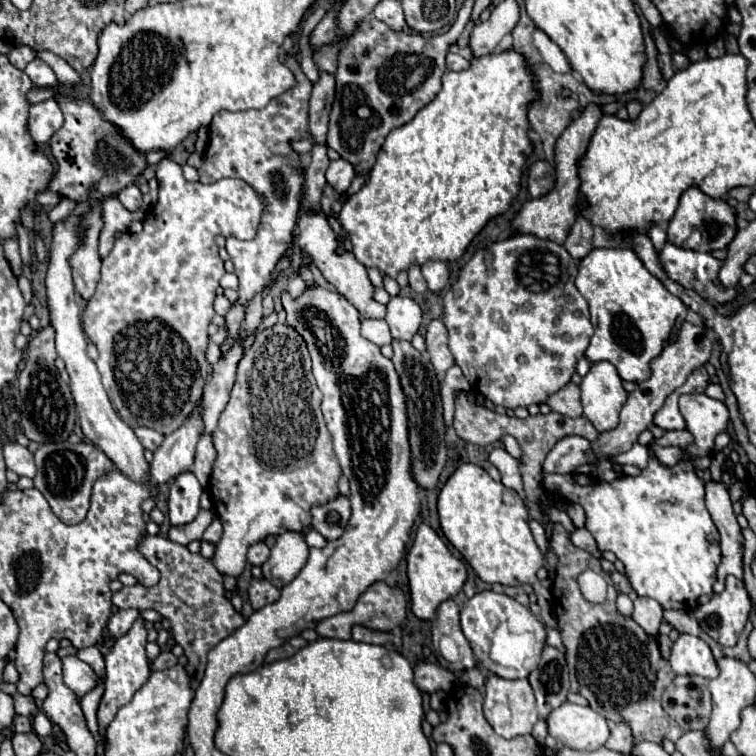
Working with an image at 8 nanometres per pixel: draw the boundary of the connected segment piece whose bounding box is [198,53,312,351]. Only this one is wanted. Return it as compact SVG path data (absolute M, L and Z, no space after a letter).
M282 53L280 61L296 75L296 85L286 93L274 97L264 109L216 113L210 123L210 141L204 151L204 165L198 169L200 183L214 183L226 177L236 177L246 181L266 201L256 237L250 241L228 237L226 241L226 251L230 255L230 261L234 263L234 273L240 279L240 299L226 315L228 339L222 343L222 351L228 351L228 343L238 335L248 299L264 289L272 269L276 267L276 261L288 249L298 221L304 169L300 163L300 155L292 149L292 141L308 137L308 99L312 83L302 73L300 63L292 55Z

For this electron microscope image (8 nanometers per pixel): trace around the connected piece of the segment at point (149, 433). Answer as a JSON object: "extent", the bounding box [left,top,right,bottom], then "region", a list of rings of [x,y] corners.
{"extent":[134,427,164,451],"region":[[[134,427],[134,433],[138,437],[138,441],[148,449],[148,451],[156,451],[162,441],[164,441],[164,435],[154,431],[154,429],[148,429],[148,427]]]}

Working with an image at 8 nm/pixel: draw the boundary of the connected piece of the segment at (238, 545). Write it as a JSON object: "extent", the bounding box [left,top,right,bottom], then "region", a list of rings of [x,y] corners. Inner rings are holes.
{"extent":[208,323,342,575],"region":[[[280,323],[258,331],[254,343],[238,363],[238,377],[232,387],[230,401],[220,415],[216,431],[212,433],[218,457],[210,475],[208,491],[214,511],[224,527],[224,535],[216,545],[212,563],[222,575],[242,575],[250,545],[264,541],[268,535],[302,531],[310,523],[310,509],[314,505],[326,505],[340,495],[338,479],[342,469],[332,449],[332,437],[326,429],[320,403],[322,393],[314,381],[310,355],[302,335],[294,327]],[[254,421],[262,421],[262,461],[258,461],[258,453],[254,453]]]}

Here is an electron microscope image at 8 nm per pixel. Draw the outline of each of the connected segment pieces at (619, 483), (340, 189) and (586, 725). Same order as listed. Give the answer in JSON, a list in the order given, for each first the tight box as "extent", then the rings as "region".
[{"extent":[544,457,716,611],"region":[[[650,457],[648,467],[642,469],[642,473],[638,477],[618,477],[612,483],[602,483],[596,481],[592,485],[576,485],[572,475],[544,475],[544,489],[550,497],[564,497],[568,501],[580,503],[586,511],[586,529],[592,533],[592,537],[596,539],[600,551],[612,551],[626,567],[626,577],[632,585],[632,589],[642,595],[642,597],[652,597],[656,599],[664,609],[684,609],[684,611],[694,611],[698,607],[698,597],[700,595],[710,595],[712,593],[712,585],[716,581],[716,527],[714,521],[706,509],[706,501],[704,501],[704,481],[698,479],[698,475],[694,473],[694,465],[692,463],[678,463],[676,467],[664,467],[662,463],[658,463],[654,457]]]},{"extent":[326,159,354,193],"region":[[[338,159],[338,161],[330,163],[330,167],[326,171],[326,181],[336,193],[346,193],[352,179],[354,179],[354,167],[348,161]]]},{"extent":[548,701,608,751],"region":[[[570,701],[554,709],[548,719],[548,733],[562,745],[578,751],[594,751],[608,739],[608,723],[590,707],[574,705]]]}]

